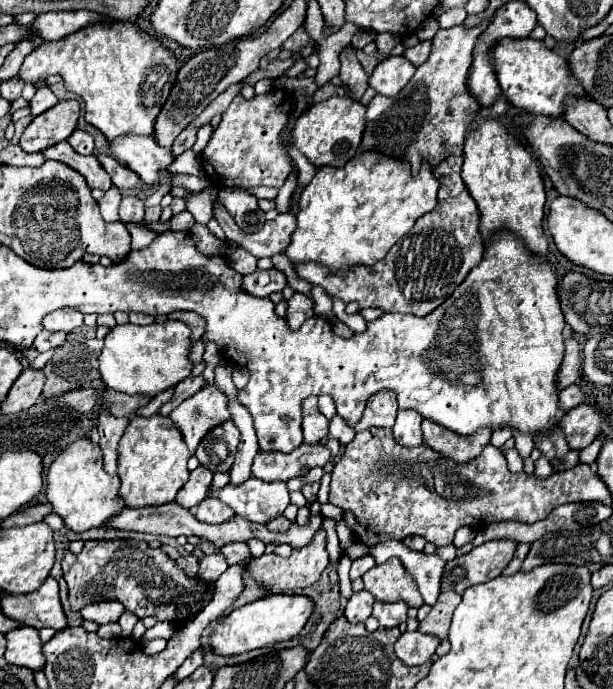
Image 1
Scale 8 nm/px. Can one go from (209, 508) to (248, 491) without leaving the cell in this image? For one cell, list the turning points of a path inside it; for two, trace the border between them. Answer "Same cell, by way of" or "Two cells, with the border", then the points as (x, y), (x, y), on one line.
Two cells, with the border (208, 495), (210, 497), (220, 498), (221, 502), (224, 502), (226, 505), (229, 505), (234, 510), (234, 515)

